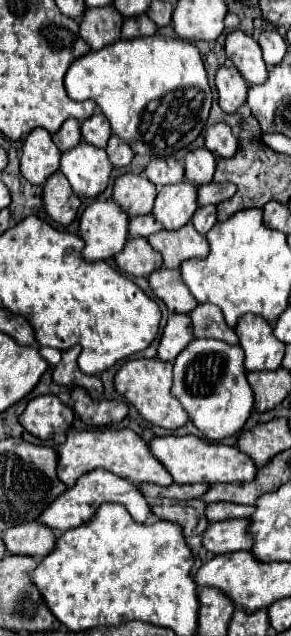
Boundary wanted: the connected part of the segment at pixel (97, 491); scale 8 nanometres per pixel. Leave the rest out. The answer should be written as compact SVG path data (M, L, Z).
M92 470L86 476L82 476L78 480L78 484L74 484L62 496L58 496L58 500L54 500L54 504L50 504L50 508L46 508L46 512L42 512L42 516L38 520L62 534L62 532L70 530L70 528L86 524L86 520L92 520L92 516L96 514L96 510L104 502L116 502L116 504L126 506L136 522L146 522L150 518L150 514L152 514L150 504L146 502L146 498L140 492L138 484L134 484L134 482L122 478L122 476L110 474L108 470Z

